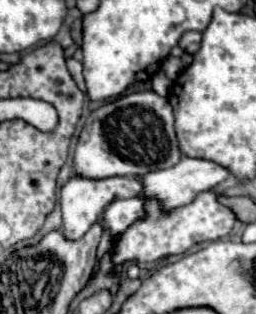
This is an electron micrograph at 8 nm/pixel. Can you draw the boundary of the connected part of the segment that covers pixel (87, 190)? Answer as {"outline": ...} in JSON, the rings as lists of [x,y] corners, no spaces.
{"outline":[[[71,176],[65,186],[61,188],[61,212],[63,212],[63,234],[67,240],[79,240],[93,222],[97,222],[97,216],[101,214],[101,210],[119,198],[131,198],[141,194],[141,184],[135,178],[101,178],[101,180],[93,180],[93,178],[77,178]]]}

